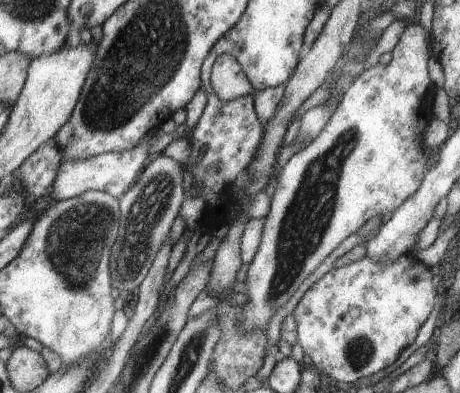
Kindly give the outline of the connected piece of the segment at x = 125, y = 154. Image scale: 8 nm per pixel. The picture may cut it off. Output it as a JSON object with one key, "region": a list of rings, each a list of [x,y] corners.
{"region":[[[157,137],[144,144],[138,143],[131,150],[104,152],[86,159],[63,158],[55,182],[48,194],[57,202],[80,195],[88,190],[105,191],[117,198],[121,197],[130,186],[134,185],[140,171],[144,169],[148,149]]]}

